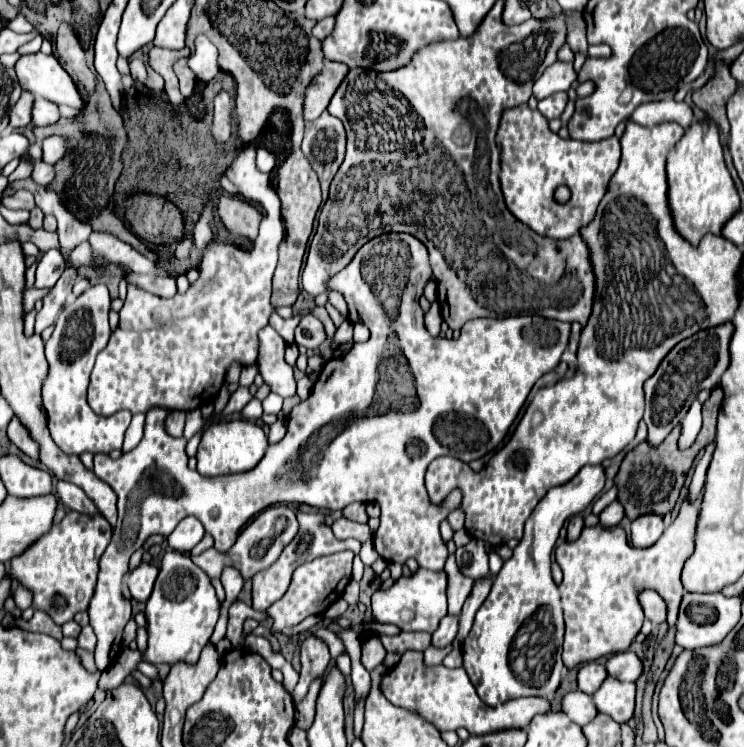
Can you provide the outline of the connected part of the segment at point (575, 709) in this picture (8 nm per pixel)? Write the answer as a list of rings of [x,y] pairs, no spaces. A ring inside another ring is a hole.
[[[576,690],[576,692],[568,692],[562,698],[562,710],[568,714],[568,718],[580,726],[586,726],[590,720],[596,718],[598,710],[596,704],[592,700],[592,696]]]

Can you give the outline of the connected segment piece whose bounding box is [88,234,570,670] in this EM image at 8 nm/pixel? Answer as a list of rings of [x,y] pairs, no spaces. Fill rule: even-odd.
[[[380,234],[380,236],[376,236],[372,242],[364,244],[364,246],[358,250],[358,256],[352,260],[352,264],[350,264],[348,268],[344,268],[342,272],[338,272],[336,278],[332,278],[332,280],[328,282],[328,284],[330,284],[330,290],[338,290],[338,292],[344,294],[344,298],[346,298],[346,302],[348,302],[348,310],[352,312],[352,316],[356,314],[356,318],[360,318],[360,322],[364,322],[364,324],[368,326],[368,330],[370,330],[372,336],[370,336],[368,344],[354,344],[354,348],[352,348],[348,354],[344,354],[344,356],[340,356],[340,358],[332,358],[332,360],[328,360],[328,362],[324,364],[324,368],[322,368],[322,372],[320,372],[320,376],[318,376],[318,380],[316,380],[316,384],[314,384],[314,388],[312,388],[312,394],[310,394],[304,402],[300,402],[298,406],[294,406],[292,412],[288,414],[288,420],[286,420],[288,432],[286,432],[286,436],[284,436],[280,442],[268,446],[264,458],[258,462],[256,468],[252,468],[252,470],[248,470],[248,472],[242,472],[242,474],[228,474],[228,476],[216,476],[216,478],[206,478],[206,476],[200,476],[198,472],[190,472],[190,470],[188,470],[188,456],[186,454],[187,440],[170,436],[170,434],[166,432],[166,428],[164,428],[164,420],[166,420],[166,416],[170,414],[170,410],[166,410],[166,408],[152,408],[152,410],[146,412],[144,438],[142,438],[142,442],[140,442],[132,452],[122,454],[118,460],[112,460],[108,454],[96,454],[96,456],[94,456],[94,474],[96,474],[100,480],[104,480],[106,484],[110,484],[110,486],[114,488],[116,496],[118,496],[118,524],[116,524],[116,528],[114,528],[112,542],[110,542],[110,546],[106,548],[106,552],[104,552],[104,556],[102,556],[102,560],[100,560],[98,584],[96,584],[96,588],[94,588],[94,596],[92,596],[90,606],[88,606],[90,626],[94,628],[94,632],[96,632],[96,636],[98,636],[98,644],[96,644],[96,652],[94,652],[98,670],[106,670],[106,668],[114,662],[114,658],[118,656],[118,652],[120,652],[120,648],[122,648],[122,630],[124,630],[126,622],[130,620],[130,612],[132,612],[130,600],[124,598],[124,594],[122,594],[122,578],[124,578],[124,574],[128,574],[128,560],[130,560],[132,552],[134,552],[136,548],[140,548],[140,546],[144,544],[144,540],[146,540],[148,536],[152,536],[152,534],[164,534],[164,536],[168,536],[168,534],[178,526],[178,520],[182,520],[182,518],[186,518],[186,516],[196,516],[196,518],[204,524],[206,532],[212,534],[212,538],[214,538],[214,548],[220,550],[220,552],[226,552],[226,550],[230,550],[232,544],[236,542],[238,532],[244,528],[244,524],[246,524],[250,518],[254,518],[256,514],[260,514],[262,510],[266,510],[266,508],[270,508],[270,506],[274,506],[274,504],[290,504],[290,502],[296,502],[296,504],[308,504],[308,506],[314,506],[314,508],[318,508],[318,510],[334,512],[334,510],[340,510],[340,508],[344,508],[344,506],[356,502],[356,500],[358,500],[358,502],[378,502],[380,508],[382,508],[380,528],[378,528],[376,534],[374,534],[374,548],[378,550],[378,554],[380,554],[386,562],[398,562],[398,564],[404,564],[408,558],[416,558],[418,564],[420,564],[422,568],[428,568],[428,570],[442,570],[442,568],[444,568],[444,560],[446,560],[446,556],[448,556],[448,550],[446,550],[444,540],[442,540],[442,536],[440,536],[440,522],[442,522],[452,510],[456,510],[456,508],[460,506],[460,502],[462,502],[462,492],[460,492],[460,490],[452,490],[452,492],[444,498],[442,504],[430,502],[428,492],[426,492],[426,488],[424,488],[424,474],[426,474],[428,464],[430,464],[436,456],[454,456],[454,458],[458,458],[458,460],[462,460],[462,462],[472,462],[472,460],[478,460],[478,458],[482,458],[482,456],[494,452],[494,450],[498,448],[498,444],[506,438],[510,426],[514,424],[514,420],[516,420],[516,416],[518,416],[522,404],[526,402],[526,398],[528,398],[532,386],[536,384],[536,380],[538,380],[540,376],[544,376],[546,372],[554,370],[554,368],[560,364],[560,356],[562,356],[564,350],[568,348],[568,340],[570,340],[570,324],[568,324],[568,322],[558,322],[558,320],[540,318],[540,316],[476,318],[476,320],[470,320],[470,322],[462,328],[462,334],[460,334],[458,340],[446,340],[446,338],[438,338],[438,340],[436,340],[436,338],[432,338],[430,332],[426,330],[426,326],[424,326],[424,312],[422,312],[422,308],[420,308],[420,304],[418,304],[418,300],[420,300],[422,292],[424,292],[424,286],[428,284],[430,278],[432,278],[432,268],[430,268],[428,250],[426,250],[426,246],[424,246],[418,238],[414,238],[414,236],[410,236],[410,234]],[[388,302],[396,302],[396,308],[394,308],[392,314],[390,314]],[[390,332],[396,332],[396,336],[400,338],[400,348],[402,348],[404,356],[408,358],[410,370],[414,372],[416,392],[418,392],[418,408],[416,408],[416,400],[412,400],[412,384],[404,384],[404,358],[392,358],[392,340],[388,340]],[[388,408],[414,408],[414,410],[410,410],[410,412],[390,410],[390,412],[388,412]],[[136,498],[142,498],[142,502],[140,502],[140,520],[138,520],[138,526],[136,526]]]

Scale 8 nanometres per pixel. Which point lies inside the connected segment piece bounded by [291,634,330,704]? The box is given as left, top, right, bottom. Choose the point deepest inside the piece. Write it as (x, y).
(314, 656)

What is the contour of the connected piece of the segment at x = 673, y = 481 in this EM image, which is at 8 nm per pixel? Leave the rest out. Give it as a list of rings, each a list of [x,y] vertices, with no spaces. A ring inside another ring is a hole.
[[[714,388],[710,398],[702,404],[702,430],[696,436],[694,444],[686,450],[678,448],[678,438],[680,438],[680,430],[682,426],[678,424],[670,436],[660,444],[660,446],[652,446],[646,440],[640,442],[632,452],[628,452],[620,464],[620,470],[614,478],[614,486],[618,488],[618,502],[624,506],[626,518],[628,520],[636,520],[642,514],[658,514],[658,516],[666,516],[668,512],[674,510],[680,490],[684,486],[686,480],[686,472],[690,470],[694,458],[698,456],[700,450],[704,450],[710,442],[714,442],[714,434],[716,434],[716,416],[722,404],[722,388]]]

